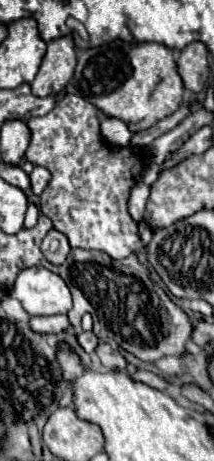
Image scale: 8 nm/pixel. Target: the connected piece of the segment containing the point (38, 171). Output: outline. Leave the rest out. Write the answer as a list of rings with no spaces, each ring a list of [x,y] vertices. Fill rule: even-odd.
[[[34,166],[32,174],[30,174],[30,188],[32,188],[32,192],[36,196],[40,196],[44,192],[44,188],[48,186],[48,182],[50,182],[50,172],[46,168],[42,168],[42,166]]]

